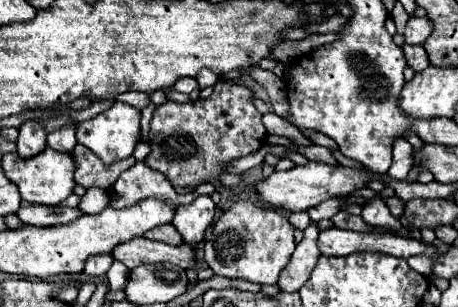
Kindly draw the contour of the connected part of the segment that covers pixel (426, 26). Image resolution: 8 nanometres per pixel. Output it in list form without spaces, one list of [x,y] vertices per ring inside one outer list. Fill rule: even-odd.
[[[411,17],[407,21],[407,27],[405,27],[405,43],[409,45],[423,45],[427,41],[427,37],[431,35],[433,31],[433,21],[427,19],[427,17]]]

